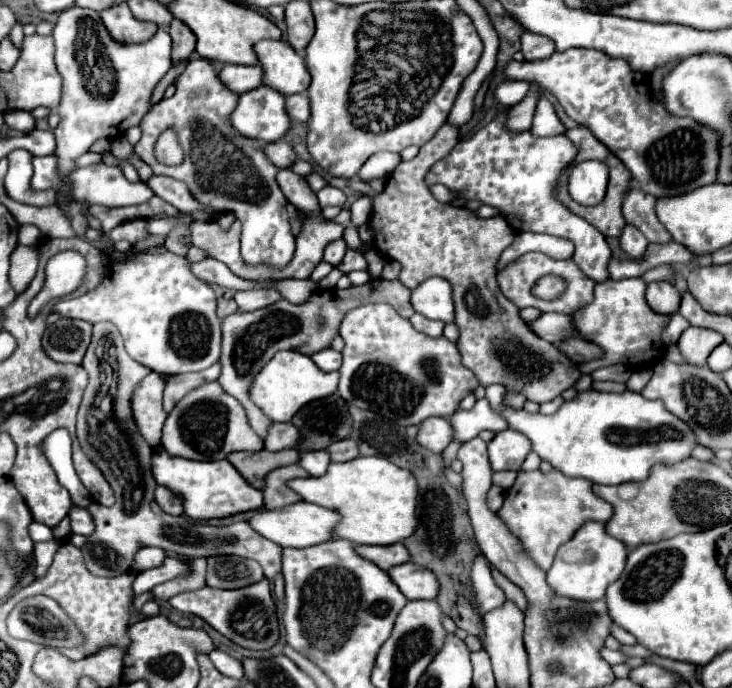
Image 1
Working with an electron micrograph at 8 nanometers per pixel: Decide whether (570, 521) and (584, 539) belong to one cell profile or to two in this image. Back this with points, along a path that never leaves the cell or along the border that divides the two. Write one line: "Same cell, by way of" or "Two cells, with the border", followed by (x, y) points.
Two cells, with the border (546, 571), (549, 571), (549, 568), (553, 565), (557, 550), (565, 542), (571, 540), (587, 522), (605, 523)

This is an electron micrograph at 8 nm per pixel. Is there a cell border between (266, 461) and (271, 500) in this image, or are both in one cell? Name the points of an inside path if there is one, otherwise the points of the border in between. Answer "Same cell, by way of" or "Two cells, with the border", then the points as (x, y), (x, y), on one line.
Two cells, with the border (261, 490), (264, 488), (265, 478), (267, 477), (267, 474), (271, 473), (271, 470), (276, 470), (281, 466), (288, 466), (291, 464), (298, 463)

